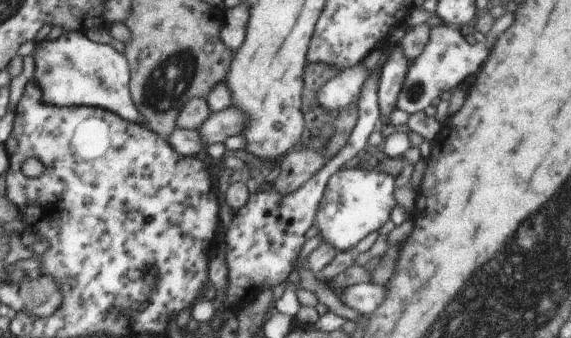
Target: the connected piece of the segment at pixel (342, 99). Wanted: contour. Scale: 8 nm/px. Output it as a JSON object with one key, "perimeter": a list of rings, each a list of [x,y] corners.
{"perimeter":[[[364,60],[358,66],[346,69],[336,77],[332,77],[329,83],[322,85],[316,93],[316,107],[330,109],[343,109],[350,103],[359,99],[360,91],[364,87],[364,81],[368,79],[366,67],[363,71],[360,66],[364,65]]]}

